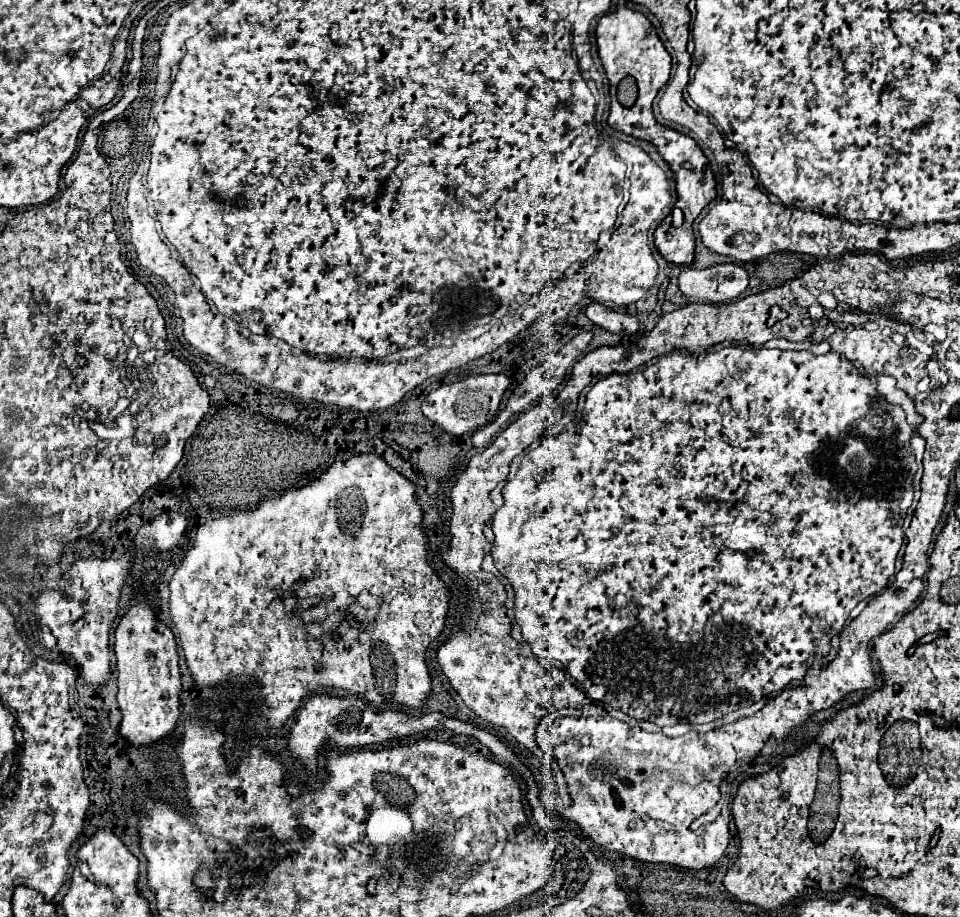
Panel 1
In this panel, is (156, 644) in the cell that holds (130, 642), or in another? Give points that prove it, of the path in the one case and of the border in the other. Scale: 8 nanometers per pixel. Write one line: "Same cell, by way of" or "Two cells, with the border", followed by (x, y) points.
Same cell, by way of (142, 640)

